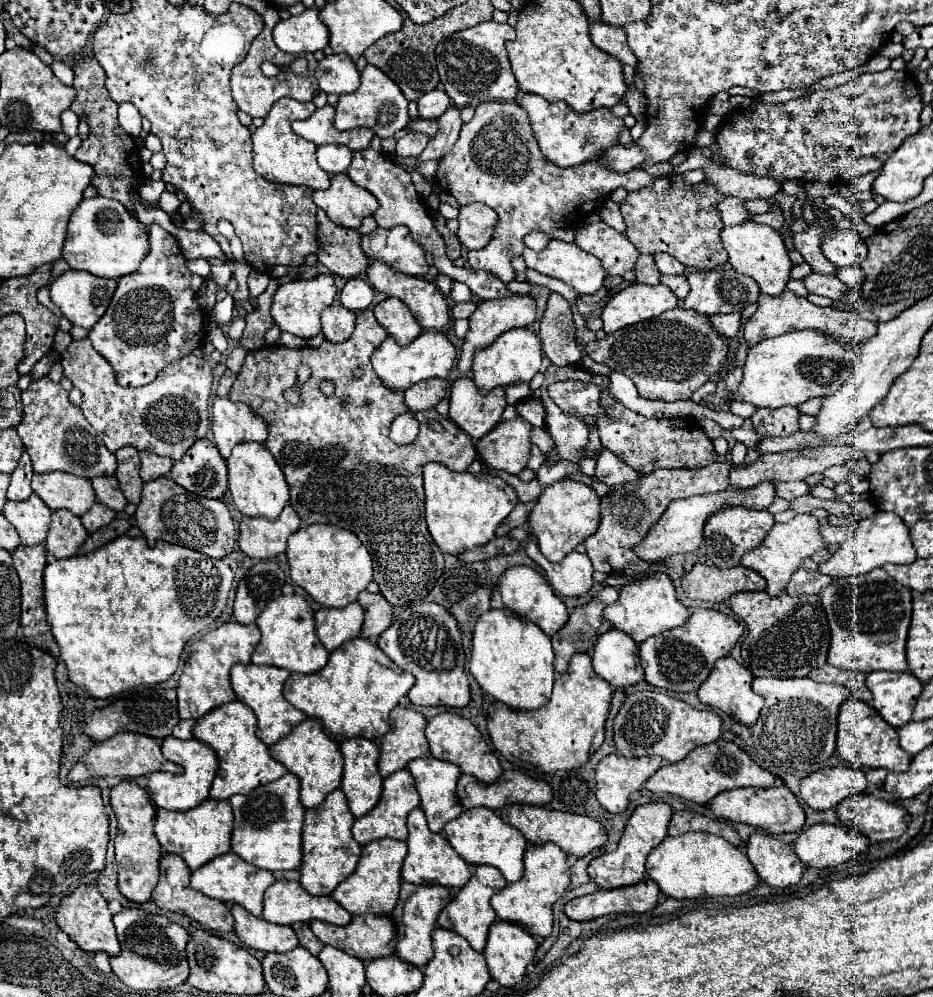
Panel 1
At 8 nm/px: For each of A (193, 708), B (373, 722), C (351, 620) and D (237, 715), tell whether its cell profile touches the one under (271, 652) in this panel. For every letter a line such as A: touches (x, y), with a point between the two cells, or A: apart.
A: touches (257, 642)
B: touches (314, 671)
C: touches (317, 634)
D: apart

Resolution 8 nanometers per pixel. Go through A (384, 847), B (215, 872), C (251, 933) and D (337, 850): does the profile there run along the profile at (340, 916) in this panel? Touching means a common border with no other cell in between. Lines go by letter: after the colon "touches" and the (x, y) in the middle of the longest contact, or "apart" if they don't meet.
A: touches (341, 906)
B: touches (263, 896)
C: touches (275, 923)
D: touches (310, 893)

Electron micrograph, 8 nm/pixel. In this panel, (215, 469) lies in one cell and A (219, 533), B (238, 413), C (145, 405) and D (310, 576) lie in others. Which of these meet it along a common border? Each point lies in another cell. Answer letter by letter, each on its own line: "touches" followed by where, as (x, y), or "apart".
A: touches (190, 491)
B: touches (218, 450)
C: touches (189, 448)
D: apart

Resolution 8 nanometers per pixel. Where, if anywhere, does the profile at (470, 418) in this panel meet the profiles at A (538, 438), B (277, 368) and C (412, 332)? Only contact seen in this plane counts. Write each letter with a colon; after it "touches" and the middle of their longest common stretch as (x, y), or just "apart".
A: apart
B: touches (461, 429)
C: apart

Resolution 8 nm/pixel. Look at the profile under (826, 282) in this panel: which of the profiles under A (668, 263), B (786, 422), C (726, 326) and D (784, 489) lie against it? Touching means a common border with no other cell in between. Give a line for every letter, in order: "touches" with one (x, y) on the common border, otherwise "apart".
A: apart
B: apart
C: apart
D: apart

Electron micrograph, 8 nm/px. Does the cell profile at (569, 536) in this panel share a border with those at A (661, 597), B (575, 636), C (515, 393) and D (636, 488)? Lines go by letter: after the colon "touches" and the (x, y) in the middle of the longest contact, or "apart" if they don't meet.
A: apart
B: apart
C: apart
D: touches (598, 521)

